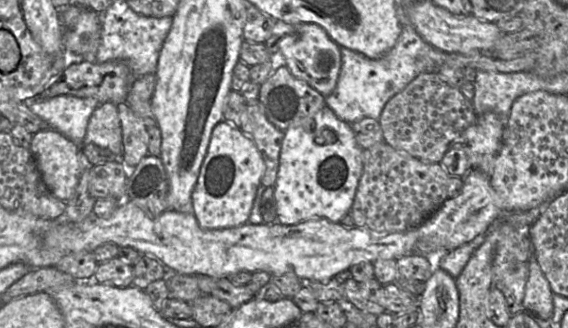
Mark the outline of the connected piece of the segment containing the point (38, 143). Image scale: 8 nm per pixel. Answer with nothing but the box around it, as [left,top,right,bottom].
[30,128,88,201]

